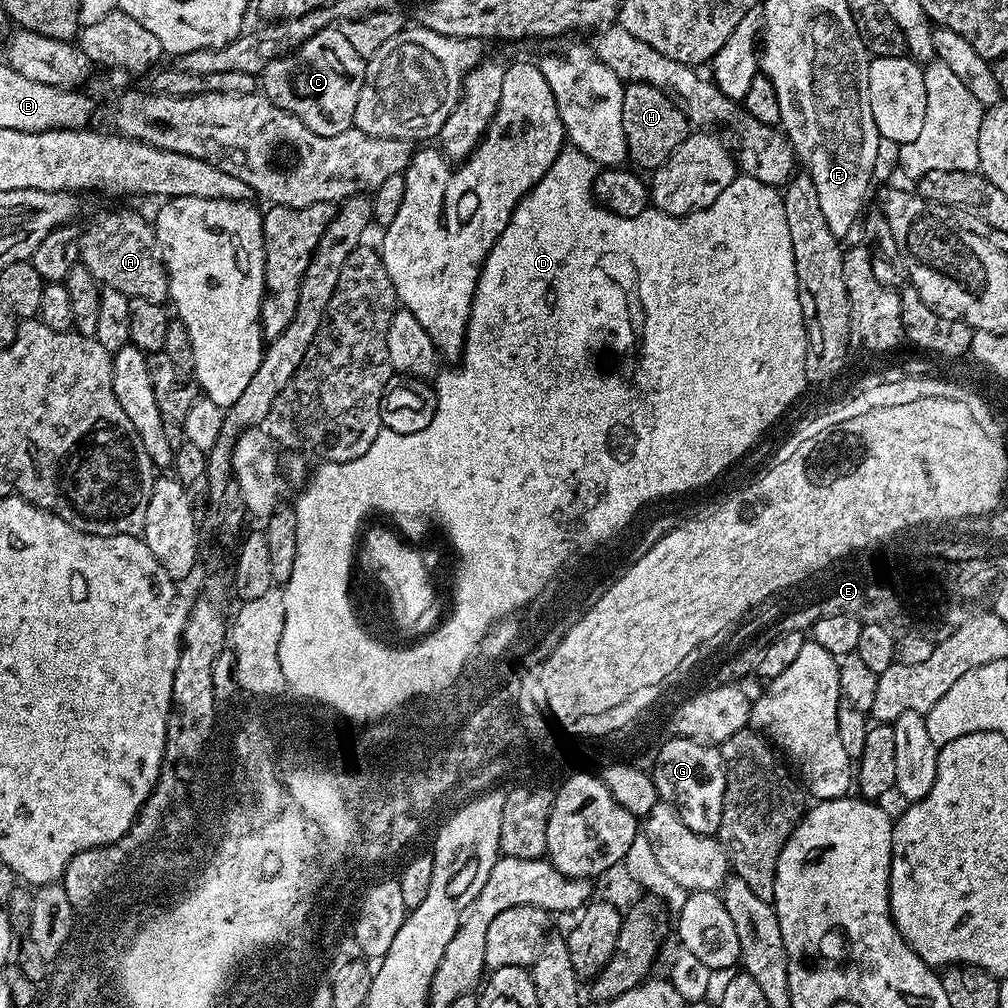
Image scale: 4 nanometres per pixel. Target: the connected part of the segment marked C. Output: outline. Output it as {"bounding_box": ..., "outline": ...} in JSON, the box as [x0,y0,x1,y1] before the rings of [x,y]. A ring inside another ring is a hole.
{"bounding_box":[262,26,365,136],"outline":[[[329,26],[318,30],[318,34],[314,34],[306,42],[302,42],[299,48],[293,48],[291,52],[285,52],[283,56],[279,56],[277,60],[270,61],[262,73],[262,92],[268,97],[270,102],[274,102],[274,106],[278,106],[282,110],[286,110],[294,118],[298,118],[310,130],[314,130],[314,134],[319,136],[333,136],[334,134],[342,134],[348,128],[353,127],[352,119],[354,118],[354,106],[358,106],[358,94],[362,94],[362,86],[364,85],[364,65],[365,57],[358,54],[358,50],[354,50],[354,46],[350,46],[350,42],[346,42],[346,34],[343,30],[336,26]]]}

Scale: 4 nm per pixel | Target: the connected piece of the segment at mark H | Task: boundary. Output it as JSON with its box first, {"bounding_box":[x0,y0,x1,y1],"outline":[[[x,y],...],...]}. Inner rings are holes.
{"bounding_box":[622,82,690,170],"outline":[[[632,82],[622,94],[622,130],[626,130],[628,160],[636,163],[637,169],[654,170],[688,137],[690,122],[671,96],[649,84]]]}

